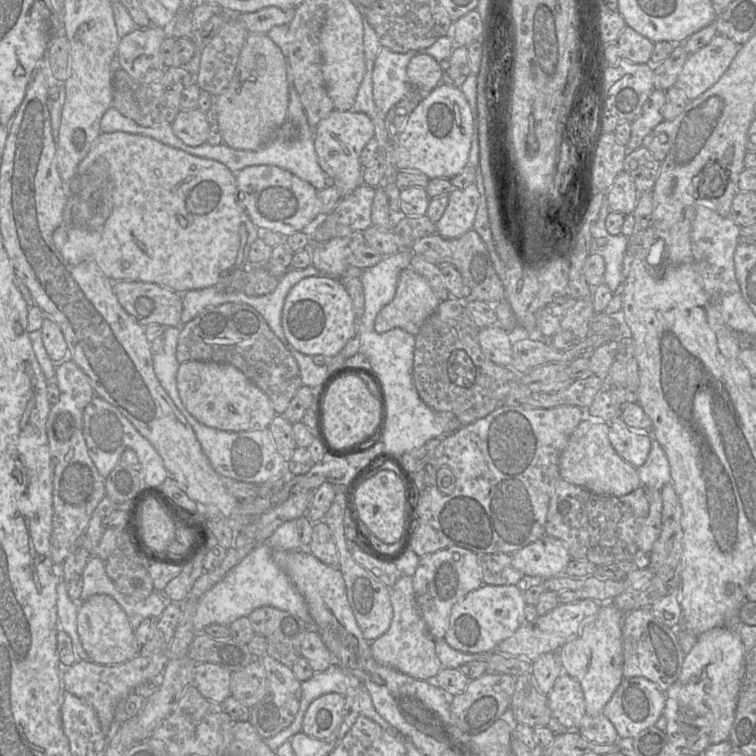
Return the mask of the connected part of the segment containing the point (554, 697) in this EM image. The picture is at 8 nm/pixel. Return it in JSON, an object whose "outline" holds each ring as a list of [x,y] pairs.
{"outline":[[[562,673],[548,694],[552,716],[569,730],[578,730],[586,714],[584,693],[580,683]]]}

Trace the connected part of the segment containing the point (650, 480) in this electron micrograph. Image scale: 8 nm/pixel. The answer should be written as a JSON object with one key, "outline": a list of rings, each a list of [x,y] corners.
{"outline":[[[651,435],[651,450],[646,462],[637,468],[642,486],[660,491],[671,483],[668,458],[659,442]]]}

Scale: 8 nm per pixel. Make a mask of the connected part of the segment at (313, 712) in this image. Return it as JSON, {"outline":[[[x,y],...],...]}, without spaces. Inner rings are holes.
{"outline":[[[338,693],[324,694],[315,699],[308,707],[302,721],[302,731],[316,739],[327,740],[336,735],[336,728],[341,724],[345,696]]]}

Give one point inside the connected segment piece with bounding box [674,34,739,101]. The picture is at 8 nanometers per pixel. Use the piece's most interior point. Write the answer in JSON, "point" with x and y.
{"point":[702,69]}

